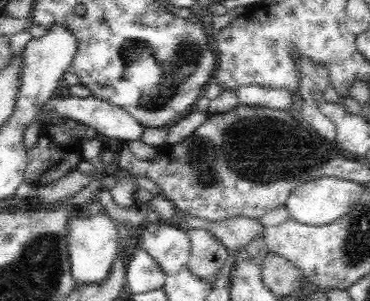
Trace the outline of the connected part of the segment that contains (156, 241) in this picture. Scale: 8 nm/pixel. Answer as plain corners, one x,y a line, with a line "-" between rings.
150,225
148,229
140,229
142,247
152,255
152,259
160,265
160,269
172,277
182,269
188,269
188,261
192,257
192,243
188,231
178,227

